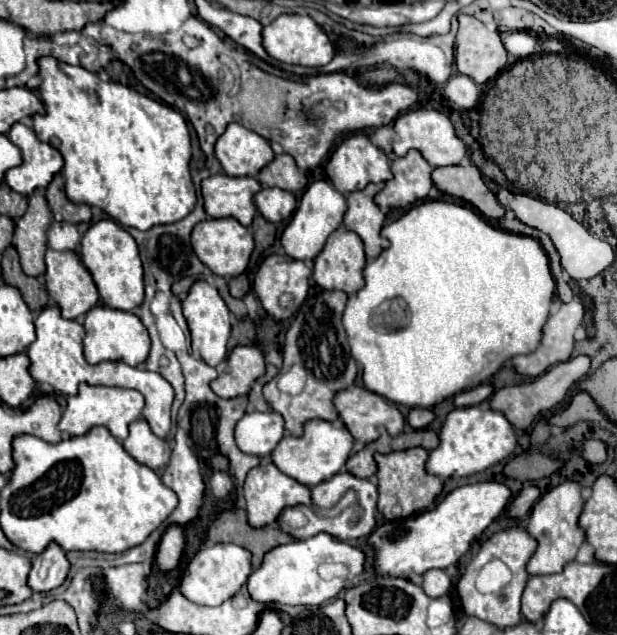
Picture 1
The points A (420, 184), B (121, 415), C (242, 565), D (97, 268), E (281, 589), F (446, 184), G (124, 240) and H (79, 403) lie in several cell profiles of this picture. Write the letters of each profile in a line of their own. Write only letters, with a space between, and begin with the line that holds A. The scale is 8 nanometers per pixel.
A
B H
C
D G
E
F

